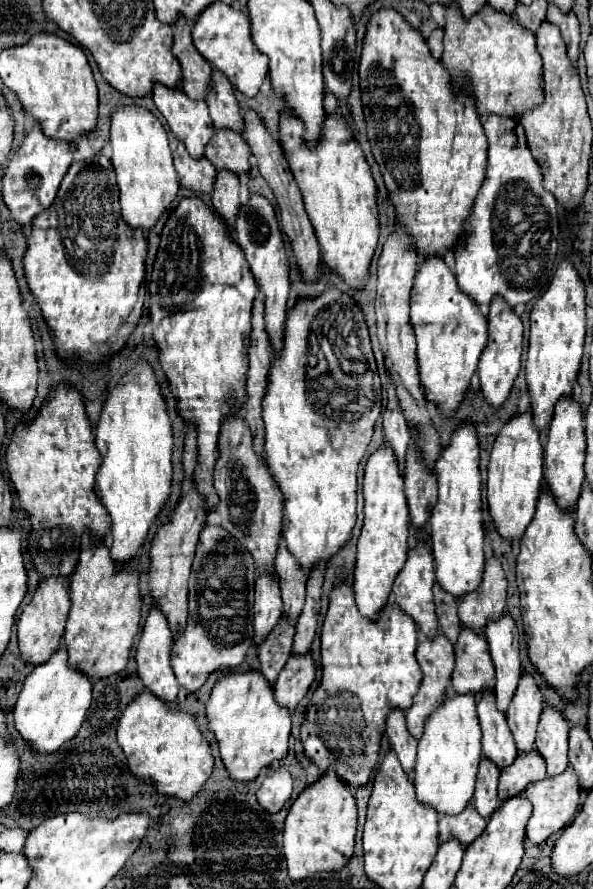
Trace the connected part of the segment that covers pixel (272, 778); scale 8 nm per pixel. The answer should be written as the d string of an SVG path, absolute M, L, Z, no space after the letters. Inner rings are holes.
M269 767L261 787L257 789L257 799L261 807L275 813L289 799L291 791L293 791L291 773L285 767Z

